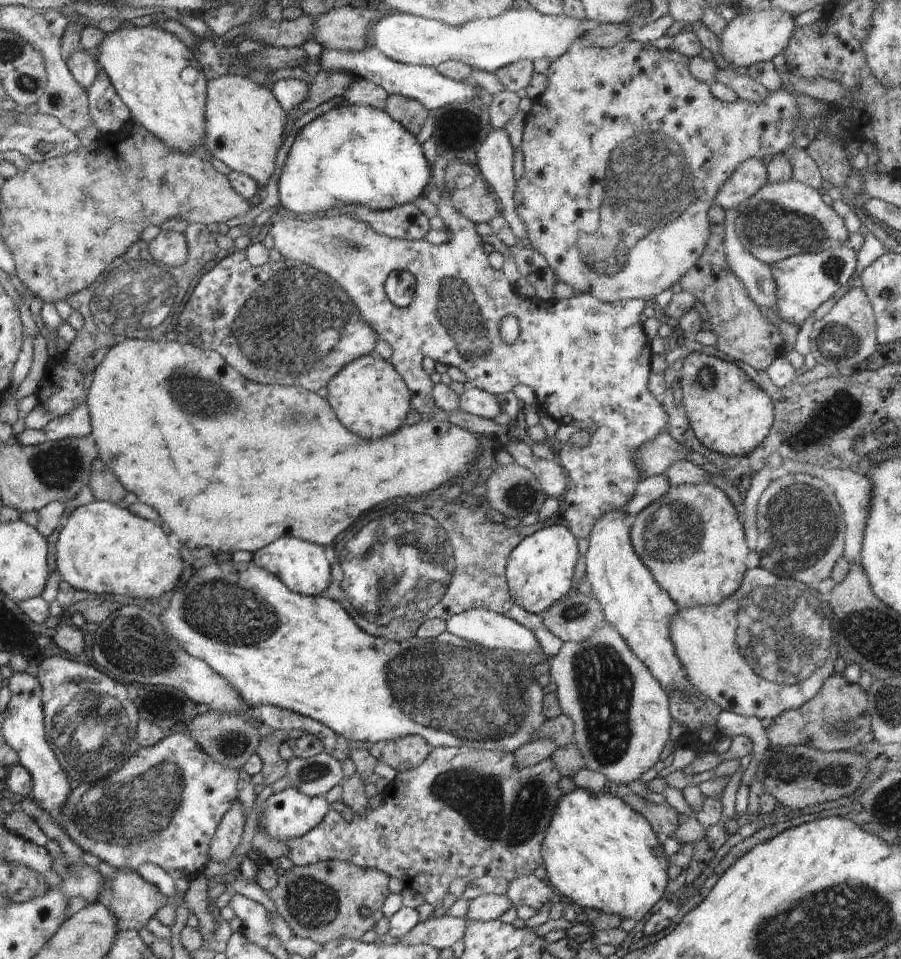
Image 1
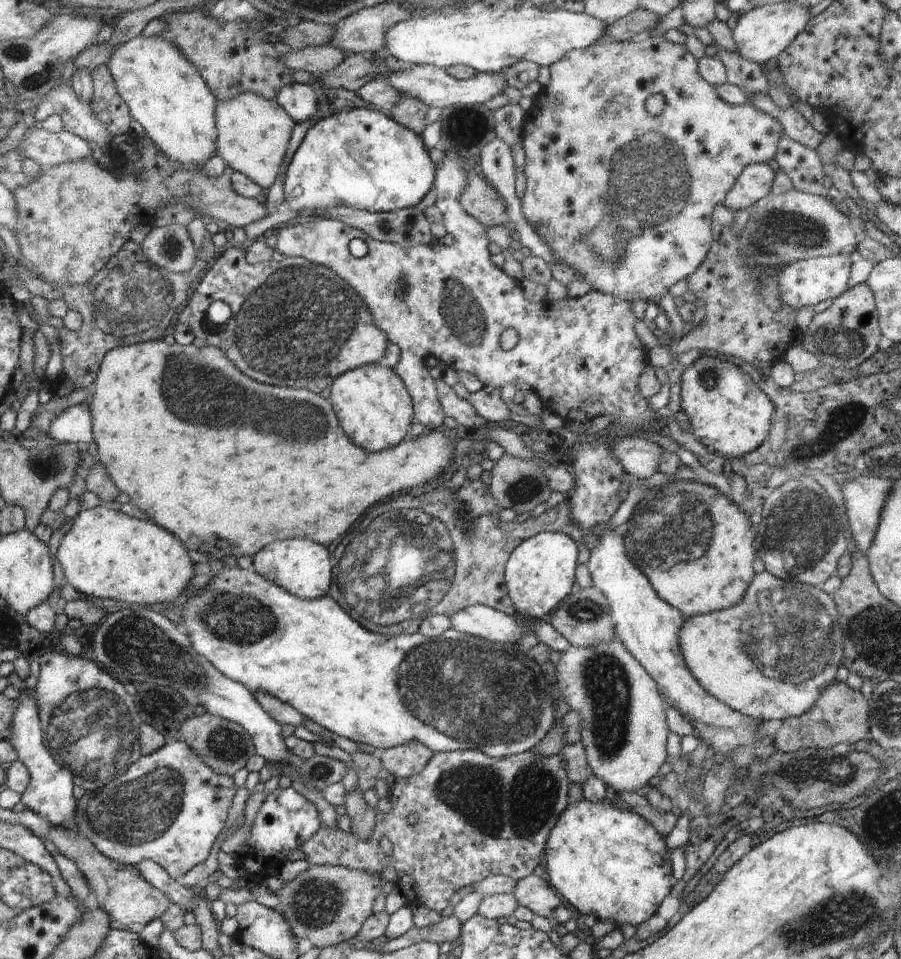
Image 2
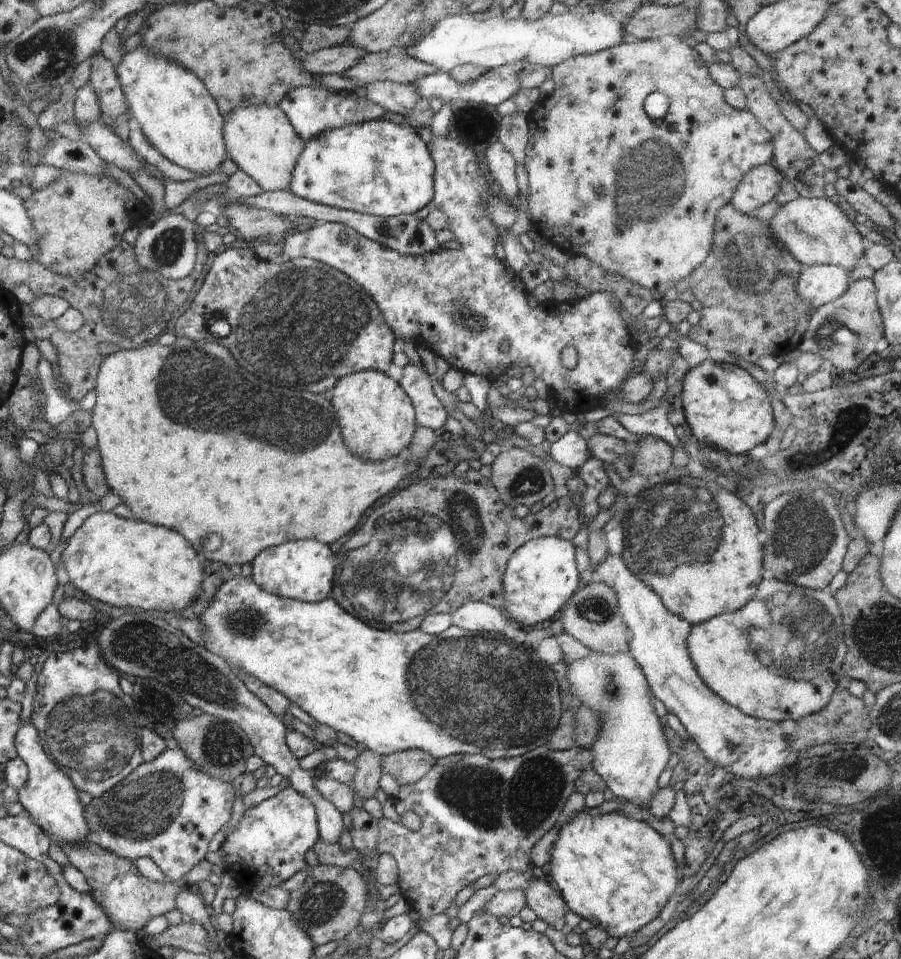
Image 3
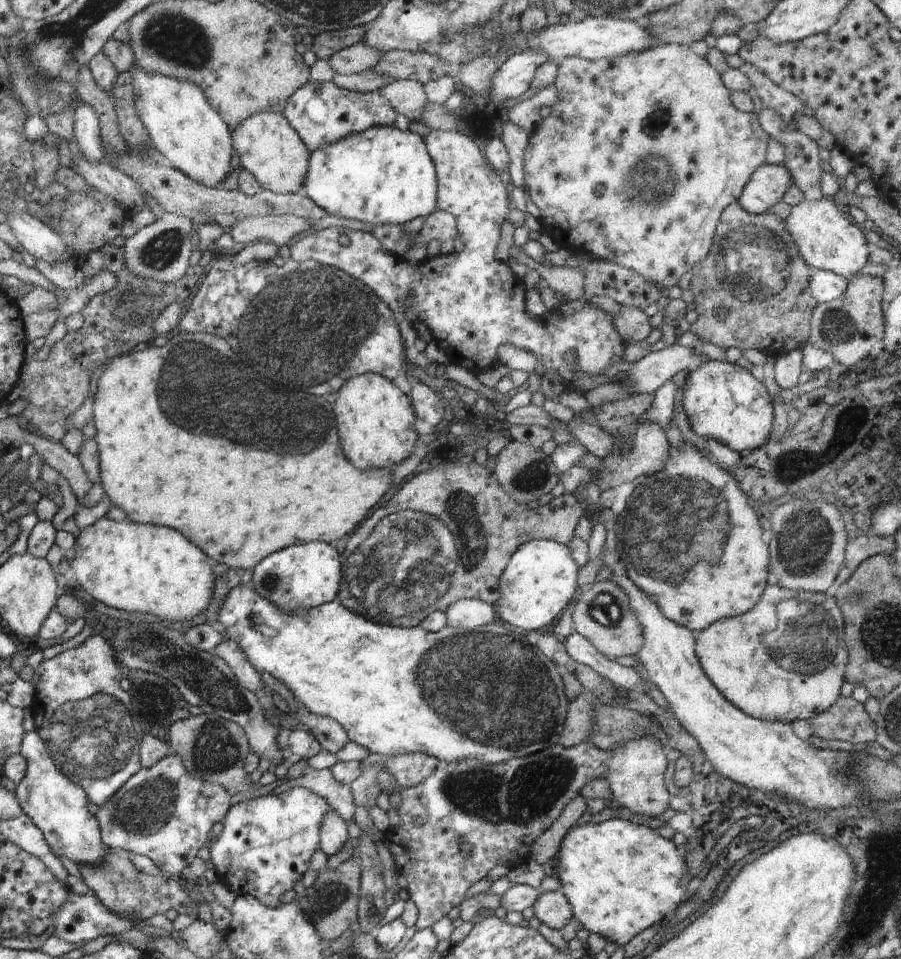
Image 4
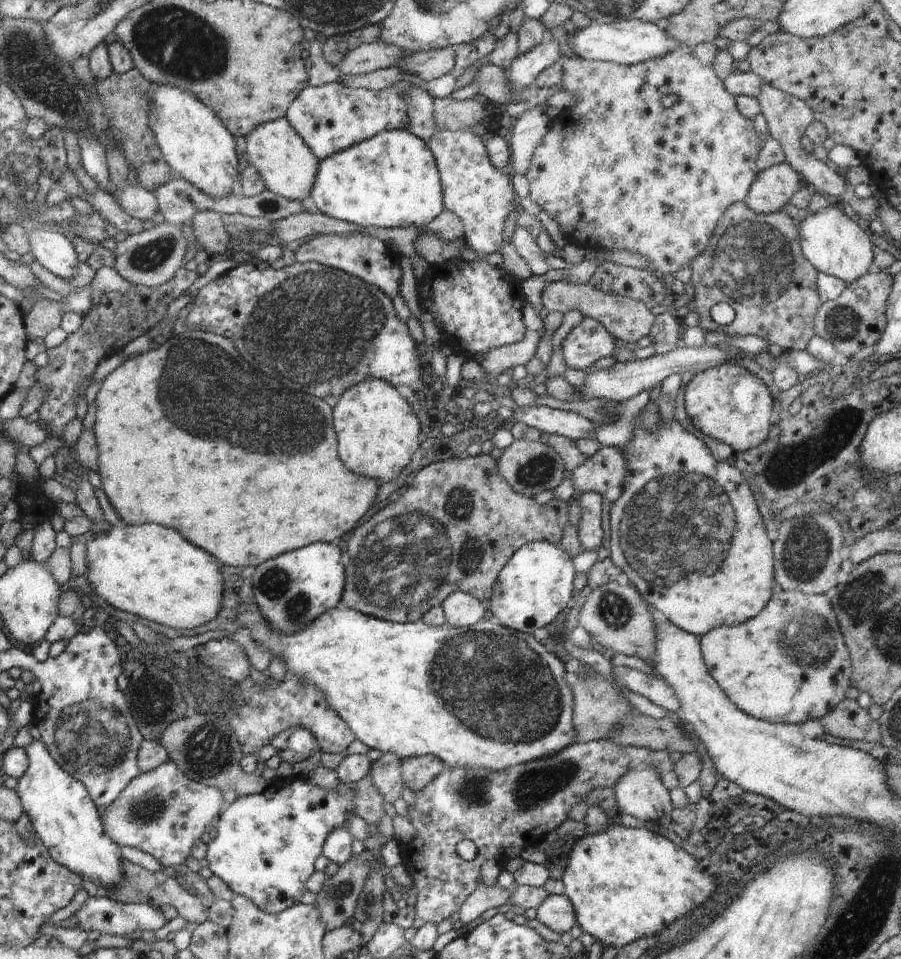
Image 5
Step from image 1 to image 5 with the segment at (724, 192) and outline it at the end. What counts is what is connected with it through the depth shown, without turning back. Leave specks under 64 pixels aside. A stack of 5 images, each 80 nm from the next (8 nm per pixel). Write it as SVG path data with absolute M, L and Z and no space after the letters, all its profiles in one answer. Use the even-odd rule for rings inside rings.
M784 161L756 174L744 201L750 210L757 213L775 213L780 211L804 184L800 175Z

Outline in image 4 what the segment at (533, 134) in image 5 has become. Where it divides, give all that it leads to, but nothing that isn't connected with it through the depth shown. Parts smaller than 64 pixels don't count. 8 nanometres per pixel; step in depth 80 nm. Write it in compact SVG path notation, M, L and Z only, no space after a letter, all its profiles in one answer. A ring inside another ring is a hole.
M554 85L542 89L536 98L530 98L520 102L512 109L508 109L508 116L512 124L515 124L518 128L525 130L530 138L535 127L543 119L539 113L539 109L542 106L548 106L546 98L558 98L557 90L554 90Z

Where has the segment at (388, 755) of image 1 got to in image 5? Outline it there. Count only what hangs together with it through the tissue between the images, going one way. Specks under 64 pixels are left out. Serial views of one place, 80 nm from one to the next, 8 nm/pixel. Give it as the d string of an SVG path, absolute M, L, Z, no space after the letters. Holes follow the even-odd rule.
M424 755L401 759L401 777L406 788L418 792L428 786L448 766L437 756Z

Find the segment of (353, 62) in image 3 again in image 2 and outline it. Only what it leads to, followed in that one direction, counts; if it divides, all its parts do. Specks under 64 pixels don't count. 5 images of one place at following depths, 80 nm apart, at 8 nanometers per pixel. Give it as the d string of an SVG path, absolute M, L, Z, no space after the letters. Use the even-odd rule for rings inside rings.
M334 45L308 47L293 50L291 54L283 56L283 63L291 70L306 70L311 74L322 74L334 70L348 56L343 50Z

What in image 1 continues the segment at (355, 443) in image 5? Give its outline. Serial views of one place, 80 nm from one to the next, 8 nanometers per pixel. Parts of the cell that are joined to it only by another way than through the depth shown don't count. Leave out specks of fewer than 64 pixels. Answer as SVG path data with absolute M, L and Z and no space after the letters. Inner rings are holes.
M376 354L366 355L348 363L328 381L326 387L326 400L340 418L342 426L360 438L384 438L406 426L404 420L411 409L408 387L400 373Z

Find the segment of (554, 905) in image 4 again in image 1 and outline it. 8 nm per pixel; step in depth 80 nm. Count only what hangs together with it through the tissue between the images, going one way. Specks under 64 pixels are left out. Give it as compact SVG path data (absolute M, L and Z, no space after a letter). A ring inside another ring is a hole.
M526 874L509 881L506 896L513 906L530 906L534 910L540 910L544 904L553 905L563 900L542 879Z

